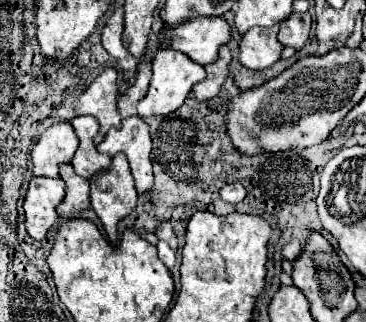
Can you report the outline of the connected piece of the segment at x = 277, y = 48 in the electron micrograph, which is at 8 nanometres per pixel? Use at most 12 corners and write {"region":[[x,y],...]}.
{"region":[[279,26],[251,28],[239,62],[251,70],[273,66],[283,46]]}

